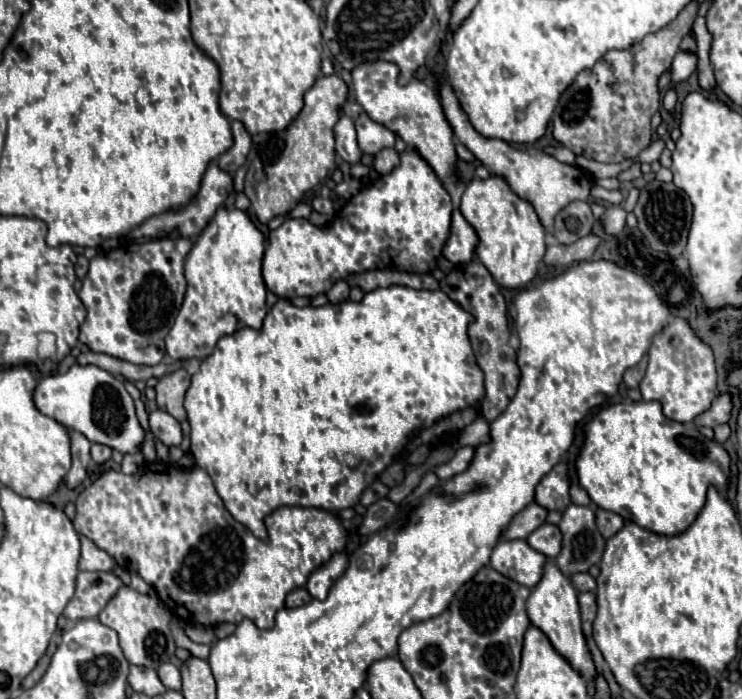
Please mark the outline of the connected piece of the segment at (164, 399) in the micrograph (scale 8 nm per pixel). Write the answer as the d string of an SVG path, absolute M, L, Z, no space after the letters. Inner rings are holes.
M179 367L177 371L161 377L159 383L155 385L159 409L171 413L177 421L185 421L187 417L183 409L183 399L189 385L191 385L191 375L187 373L185 367Z

